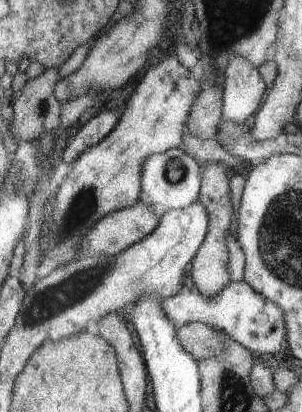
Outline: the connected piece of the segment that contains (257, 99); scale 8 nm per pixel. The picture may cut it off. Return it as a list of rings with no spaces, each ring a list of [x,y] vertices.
[[[242,55],[232,57],[226,69],[222,120],[238,125],[251,123],[267,94],[268,87],[259,69]]]

